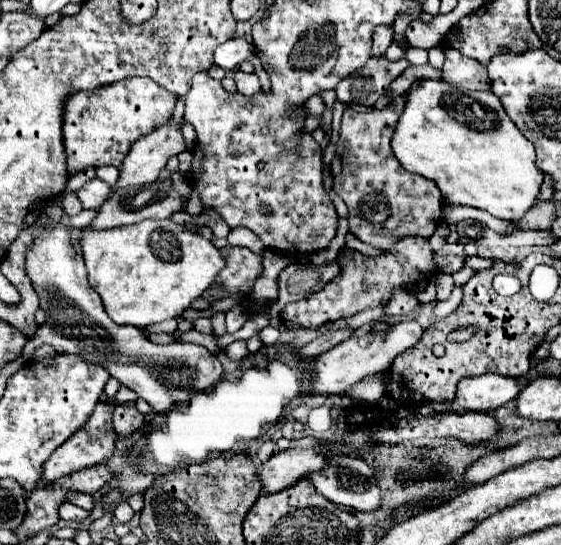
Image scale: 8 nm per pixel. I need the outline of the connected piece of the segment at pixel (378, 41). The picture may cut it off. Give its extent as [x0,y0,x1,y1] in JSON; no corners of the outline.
[373,25,393,57]

